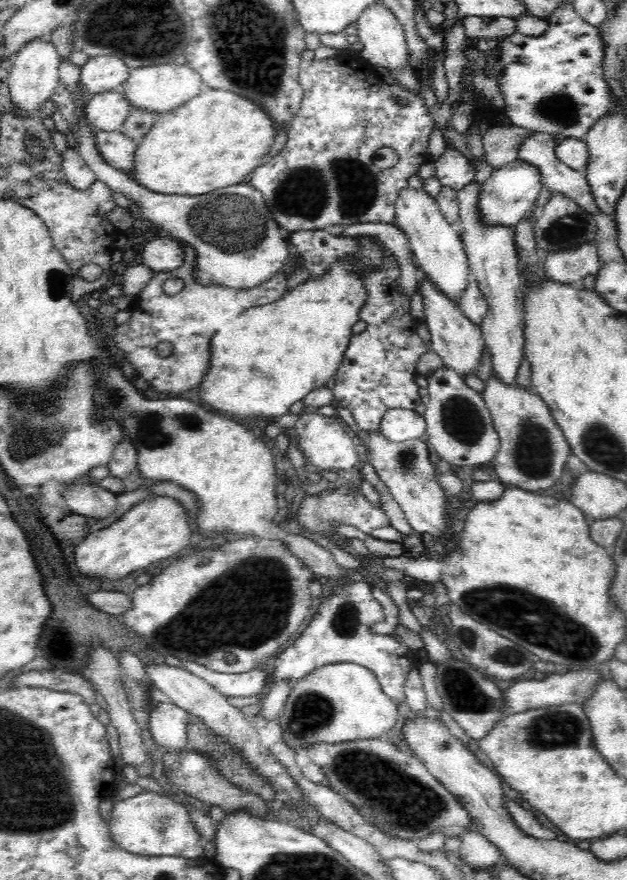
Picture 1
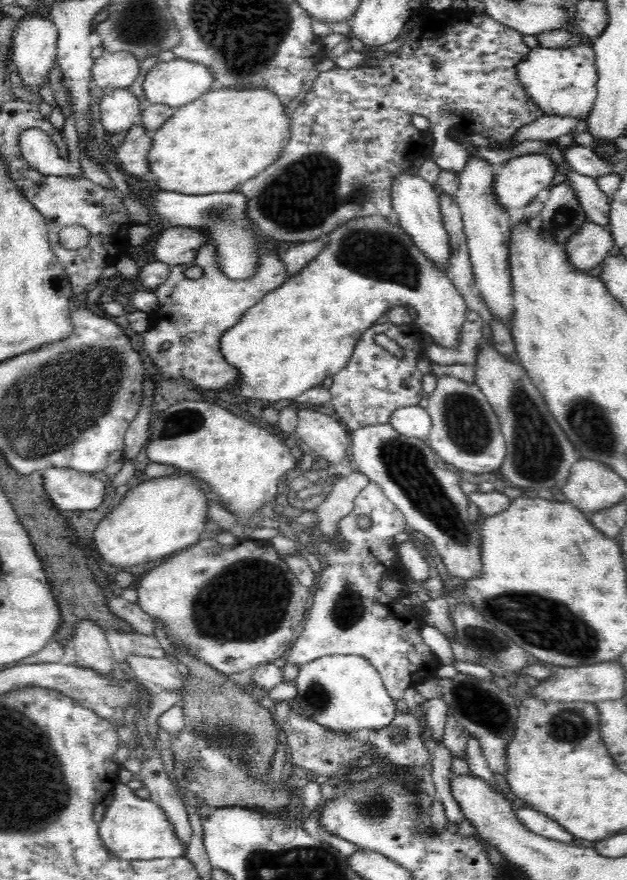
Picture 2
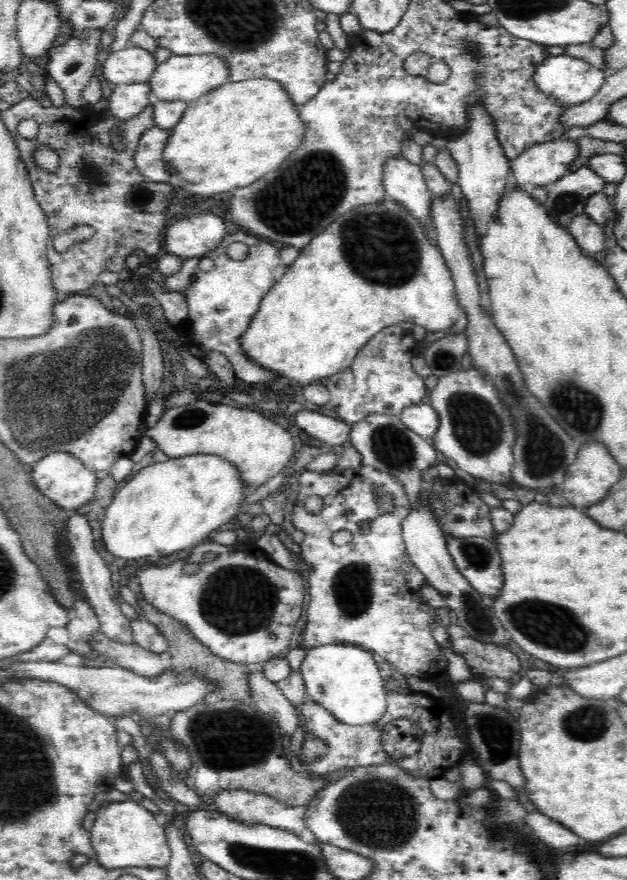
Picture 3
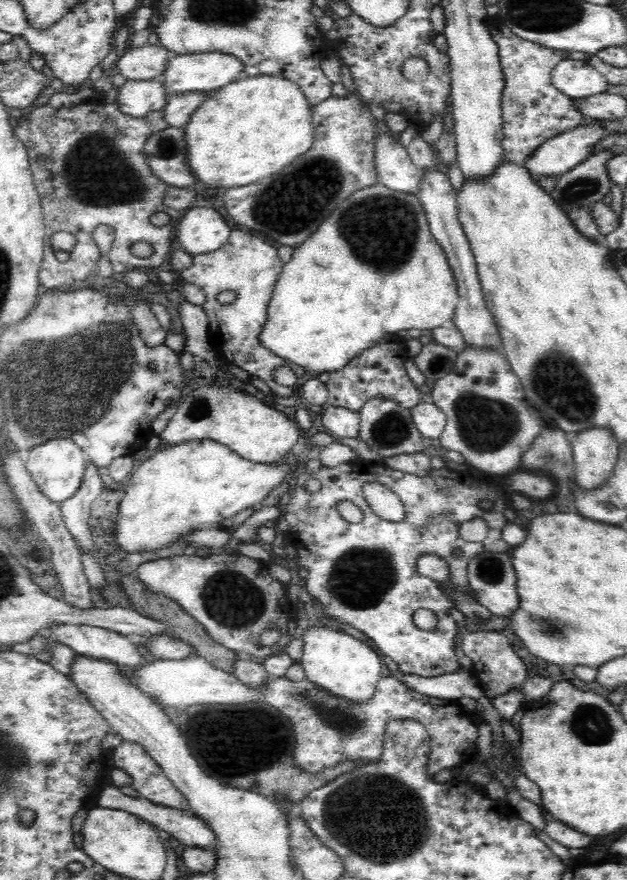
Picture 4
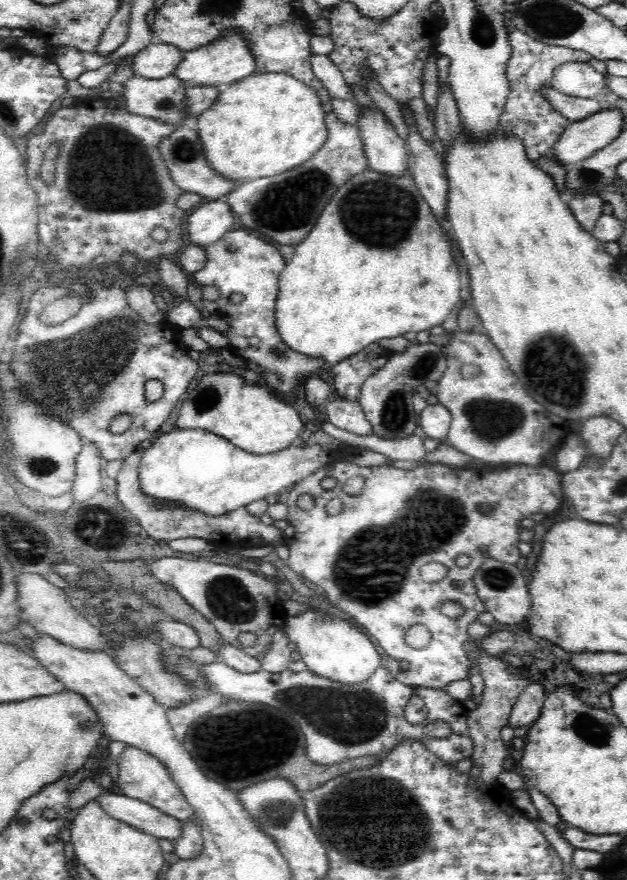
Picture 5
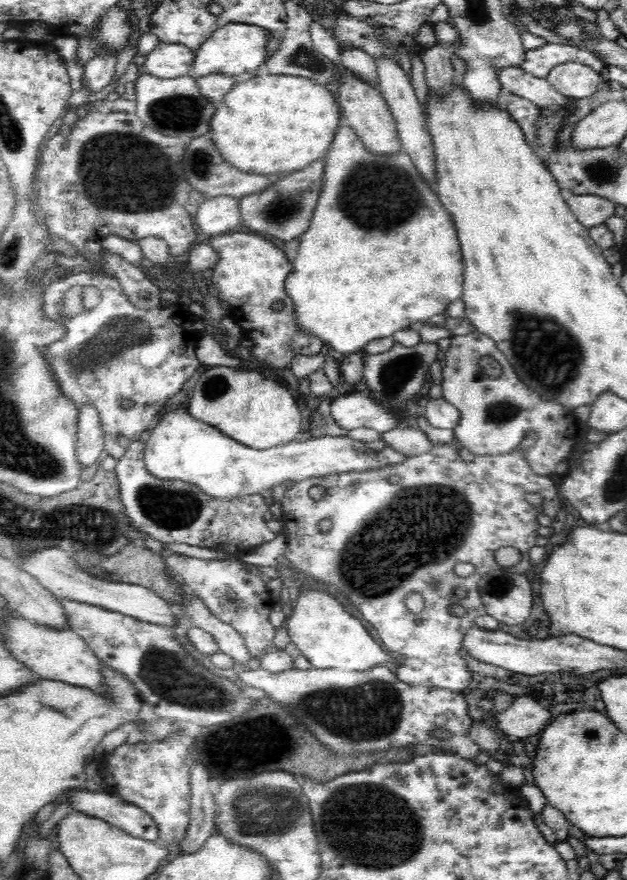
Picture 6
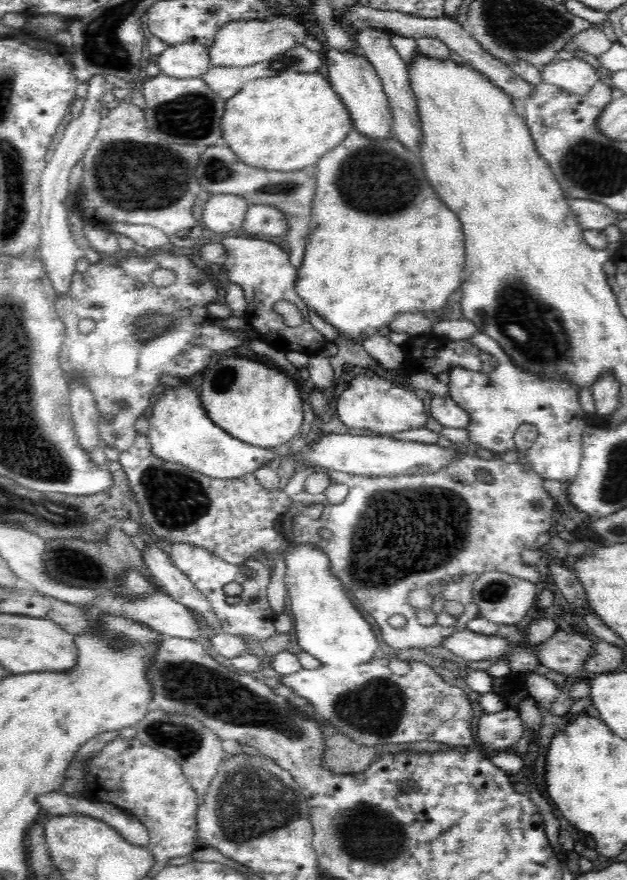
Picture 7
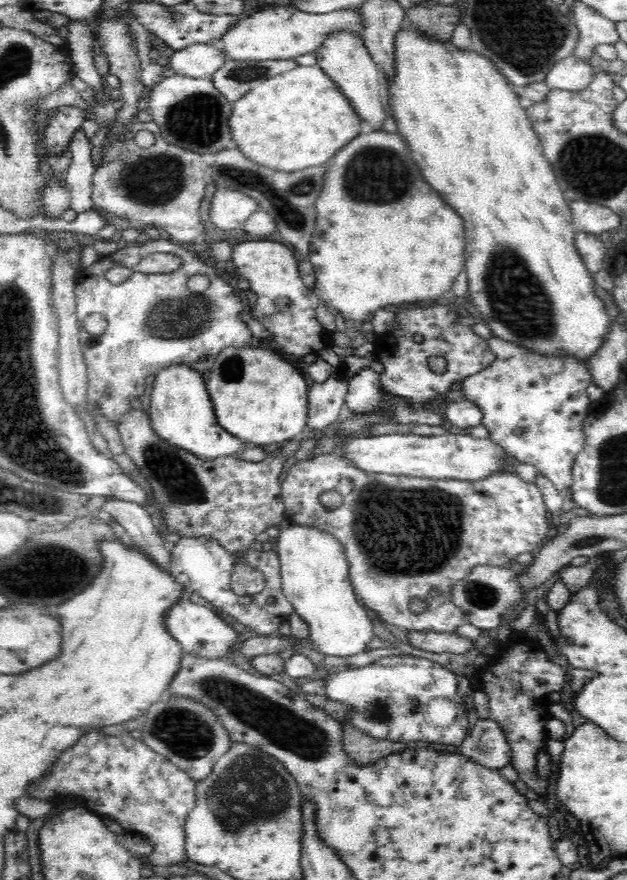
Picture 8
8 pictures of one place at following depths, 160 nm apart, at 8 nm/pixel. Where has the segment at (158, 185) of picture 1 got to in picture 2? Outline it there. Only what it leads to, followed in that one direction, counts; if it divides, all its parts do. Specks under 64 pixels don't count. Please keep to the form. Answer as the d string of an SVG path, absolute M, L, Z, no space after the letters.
M215 85L196 100L177 107L174 114L153 132L147 154L150 176L155 178L162 190L182 194L202 195L237 190L240 182L254 178L270 166L290 140L290 121L284 110L282 101L269 90Z

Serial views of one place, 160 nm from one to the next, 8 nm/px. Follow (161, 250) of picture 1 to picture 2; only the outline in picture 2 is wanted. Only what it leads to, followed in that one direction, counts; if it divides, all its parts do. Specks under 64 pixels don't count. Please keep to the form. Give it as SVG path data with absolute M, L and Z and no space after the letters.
M187 226L168 228L156 241L153 255L155 261L174 267L193 264L198 249L207 242L207 230L194 230Z

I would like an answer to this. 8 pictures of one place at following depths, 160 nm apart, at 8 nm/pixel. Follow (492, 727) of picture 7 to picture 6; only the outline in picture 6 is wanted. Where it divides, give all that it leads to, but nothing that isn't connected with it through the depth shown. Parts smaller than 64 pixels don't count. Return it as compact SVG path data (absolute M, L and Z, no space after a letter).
M528 692L514 697L511 706L502 709L494 721L507 738L522 740L540 733L552 718L553 709L546 708L540 703L539 696Z

